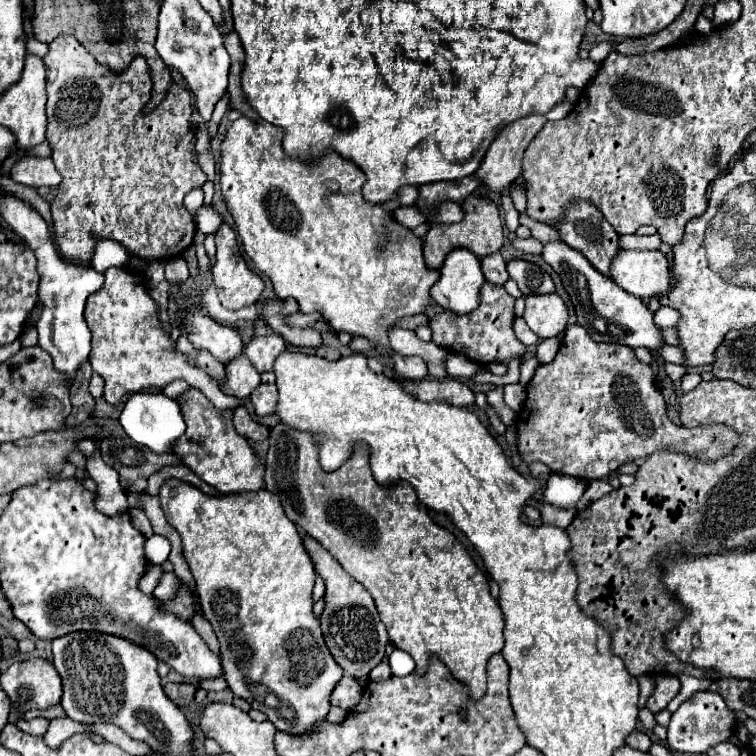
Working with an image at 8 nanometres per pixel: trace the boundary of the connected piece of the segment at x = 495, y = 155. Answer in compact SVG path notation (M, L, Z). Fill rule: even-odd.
M530 114L530 116L524 116L520 120L514 120L512 124L504 126L502 132L496 136L496 140L492 142L486 158L484 158L484 164L480 166L480 170L476 172L476 176L490 188L490 190L502 190L504 186L512 184L520 174L522 174L522 156L528 148L528 144L532 142L532 138L542 130L542 126L546 124L546 116L540 116L540 114Z

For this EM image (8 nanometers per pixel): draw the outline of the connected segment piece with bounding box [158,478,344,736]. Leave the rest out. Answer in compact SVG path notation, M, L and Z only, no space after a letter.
M174 478L162 484L158 496L168 522L182 538L184 558L194 574L204 618L212 624L220 642L220 662L230 690L252 708L264 712L280 732L294 736L312 732L318 722L326 720L330 694L344 672L340 672L324 644L320 620L312 616L314 564L302 546L296 526L284 516L278 496L258 490L214 498Z

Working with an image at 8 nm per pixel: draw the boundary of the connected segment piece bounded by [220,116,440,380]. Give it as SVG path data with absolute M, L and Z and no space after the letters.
M240 116L234 120L220 146L220 186L226 206L236 222L236 232L242 238L246 254L254 266L266 274L278 298L294 298L300 312L320 312L338 332L364 336L376 346L382 346L394 360L394 370L400 378L422 380L428 366L422 358L408 358L388 348L386 328L398 318L424 312L430 298L430 288L440 272L430 270L422 256L422 240L396 222L394 214L382 204L372 204L362 198L364 172L350 160L344 160L336 150L326 150L318 160L306 164L292 158L282 148L282 130L266 120L250 120Z

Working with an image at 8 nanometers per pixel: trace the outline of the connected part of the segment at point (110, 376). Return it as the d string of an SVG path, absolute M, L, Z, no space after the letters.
M108 268L104 276L104 286L88 298L84 314L92 332L90 364L94 372L104 378L104 398L110 404L118 404L122 396L134 394L142 388L164 388L168 382L184 378L190 386L202 390L219 411L235 409L241 405L240 399L224 394L208 372L190 366L184 354L174 352L174 340L162 330L156 302L150 298L142 274L134 274L126 268Z

